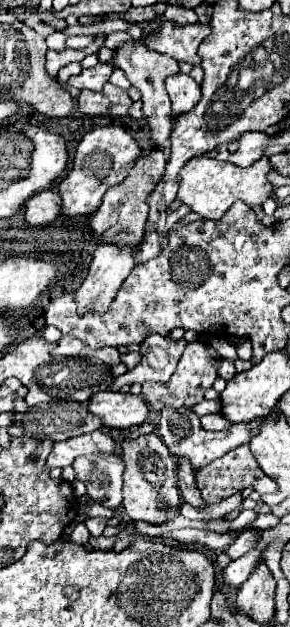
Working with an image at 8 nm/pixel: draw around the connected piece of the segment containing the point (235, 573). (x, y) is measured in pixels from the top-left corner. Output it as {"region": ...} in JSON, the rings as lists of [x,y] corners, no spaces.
{"region":[[[254,548],[248,554],[244,554],[242,558],[230,562],[228,568],[222,572],[222,586],[224,588],[238,588],[246,580],[246,576],[252,572],[254,564],[258,564],[258,560],[262,560],[262,552],[264,550]]]}

